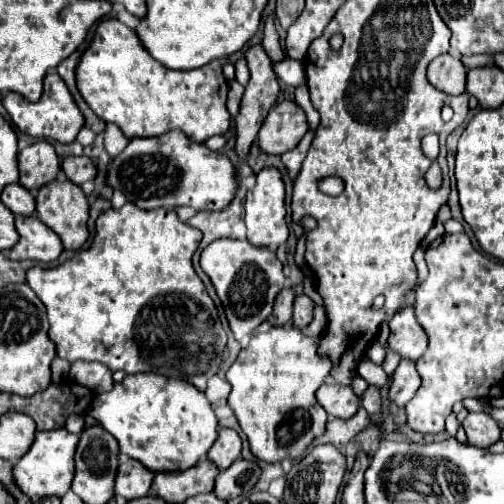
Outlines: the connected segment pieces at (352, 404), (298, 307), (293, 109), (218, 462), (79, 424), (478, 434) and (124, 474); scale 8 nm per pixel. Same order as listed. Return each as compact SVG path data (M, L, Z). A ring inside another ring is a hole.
M322 385L316 391L316 399L326 409L328 415L338 419L350 419L360 409L360 399L354 395L352 387Z
M298 295L294 301L294 315L292 315L292 325L298 329L304 329L312 321L312 299L308 295Z
M282 101L270 109L260 135L258 145L268 155L282 155L294 149L308 131L306 115L294 101Z
M220 429L218 439L214 441L212 449L208 451L208 459L218 467L218 471L228 469L240 457L242 441L234 429Z
M70 415L65 422L65 429L74 434L80 434L84 428L84 415Z
M468 413L462 423L468 443L474 447L490 447L500 439L500 427L488 413Z
M128 459L126 463L120 463L114 483L114 493L118 497L124 497L126 501L146 497L150 493L154 473L150 469L144 469L138 461Z

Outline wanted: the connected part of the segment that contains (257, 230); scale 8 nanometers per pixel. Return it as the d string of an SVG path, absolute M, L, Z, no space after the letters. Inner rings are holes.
M266 167L256 175L256 185L244 199L244 223L248 229L248 241L256 247L278 247L288 239L286 207L284 207L284 181L278 169Z

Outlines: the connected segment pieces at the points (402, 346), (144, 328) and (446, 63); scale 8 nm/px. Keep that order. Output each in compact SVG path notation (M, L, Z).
M404 307L394 315L394 319L390 321L388 345L400 357L408 357L414 361L420 359L420 355L424 355L428 345L428 335L416 321L414 307Z
M126 203L120 211L108 209L96 219L96 235L88 249L78 251L66 263L42 269L34 265L26 273L26 283L46 307L50 329L48 337L56 343L56 355L70 363L100 361L112 371L160 373L182 379L204 391L206 381L216 375L226 347L226 333L218 319L214 301L192 267L192 255L198 249L202 233L182 223L174 211L142 211Z
M444 53L428 65L428 81L444 93L460 95L466 89L466 67L458 57Z

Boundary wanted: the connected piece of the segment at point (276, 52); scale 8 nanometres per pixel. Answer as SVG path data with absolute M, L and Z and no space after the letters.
M270 13L270 15L266 17L262 46L266 49L266 53L270 55L272 61L282 61L282 59L286 57L286 55L282 53L279 35L274 25L274 13Z

